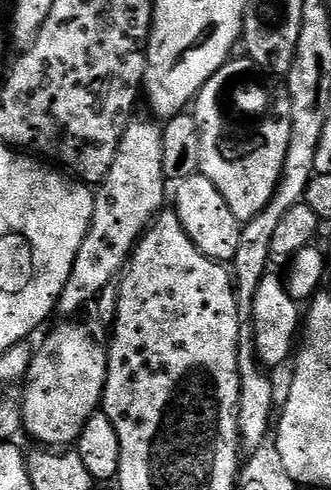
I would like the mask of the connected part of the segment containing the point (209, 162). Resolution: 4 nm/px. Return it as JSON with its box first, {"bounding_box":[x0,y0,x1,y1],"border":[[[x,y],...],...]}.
{"bounding_box":[192,57,292,224],"border":[[[238,57],[223,64],[220,72],[216,72],[212,80],[204,84],[192,103],[192,113],[200,128],[200,172],[212,180],[212,184],[216,184],[216,192],[220,192],[228,208],[232,208],[232,216],[245,224],[268,208],[268,200],[272,200],[284,172],[288,140],[292,137],[292,100],[285,85],[262,87],[258,82],[246,82],[246,77],[255,73],[256,67],[249,58]]]}

